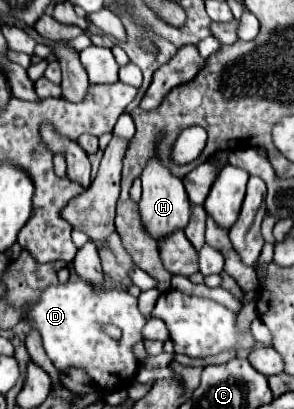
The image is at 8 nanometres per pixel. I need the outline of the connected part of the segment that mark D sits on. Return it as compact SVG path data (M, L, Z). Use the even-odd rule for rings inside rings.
M76 279L76 281L68 281L64 285L54 285L54 287L48 287L40 301L28 311L26 319L40 331L42 335L42 341L44 341L44 349L48 353L48 357L52 359L52 363L56 365L56 369L66 369L66 367L84 367L92 379L94 379L94 385L98 385L100 389L104 391L110 391L110 389L120 389L124 385L128 385L134 375L136 375L136 369L138 369L138 363L136 363L136 357L132 353L132 345L136 341L142 341L142 327L146 325L146 319L144 315L138 311L138 299L132 297L130 293L126 291L120 291L120 289L102 289L102 291L96 291L92 285L88 285L86 281L82 279ZM102 325L116 325L122 329L122 337L120 341L114 341L112 337L108 337L100 327Z

